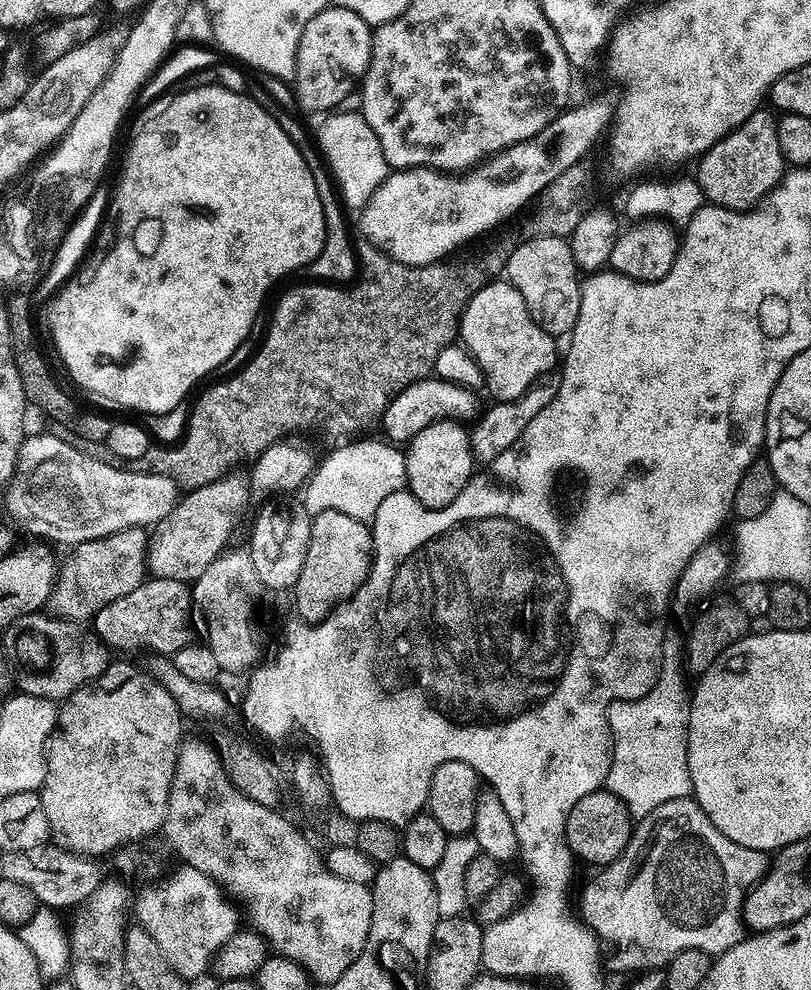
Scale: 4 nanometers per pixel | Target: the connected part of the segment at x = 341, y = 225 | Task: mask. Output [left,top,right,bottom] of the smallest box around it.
[250,88,358,282]

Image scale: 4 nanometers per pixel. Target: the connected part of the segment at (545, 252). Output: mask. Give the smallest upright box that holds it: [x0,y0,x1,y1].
[503,235,582,338]

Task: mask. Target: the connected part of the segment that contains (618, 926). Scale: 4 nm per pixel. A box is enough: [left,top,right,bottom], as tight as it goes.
[580,795,770,974]

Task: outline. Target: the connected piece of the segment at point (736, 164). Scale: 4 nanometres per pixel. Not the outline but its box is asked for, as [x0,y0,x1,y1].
[694,110,784,212]

